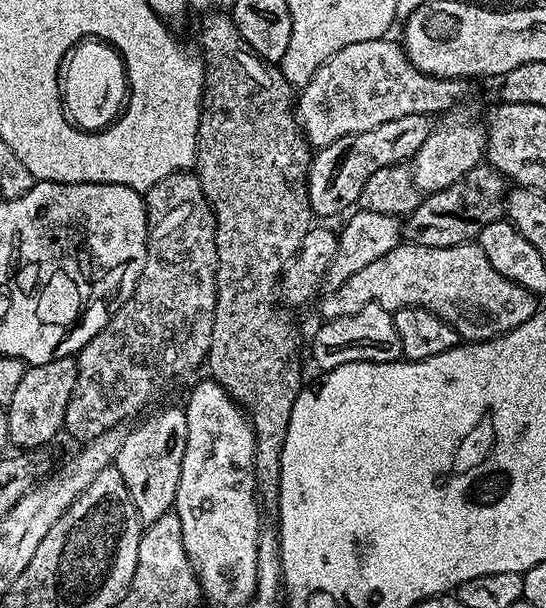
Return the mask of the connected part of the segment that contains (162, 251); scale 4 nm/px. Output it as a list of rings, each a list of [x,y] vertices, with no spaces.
[[[184,170],[174,172],[161,182],[157,182],[152,188],[148,188],[145,193],[145,203],[147,206],[147,257],[145,266],[139,275],[139,281],[135,283],[135,289],[122,306],[111,315],[111,321],[100,330],[83,349],[77,353],[77,382],[73,394],[69,398],[69,406],[65,410],[63,427],[66,435],[71,435],[78,442],[86,442],[93,438],[101,438],[114,428],[126,425],[126,420],[130,416],[135,416],[155,395],[159,388],[174,382],[178,376],[183,376],[186,372],[191,372],[195,367],[202,365],[207,359],[207,351],[213,338],[213,318],[215,317],[215,299],[217,298],[217,246],[215,245],[215,216],[211,213],[211,203],[205,198],[201,190],[201,182],[194,171]]]

